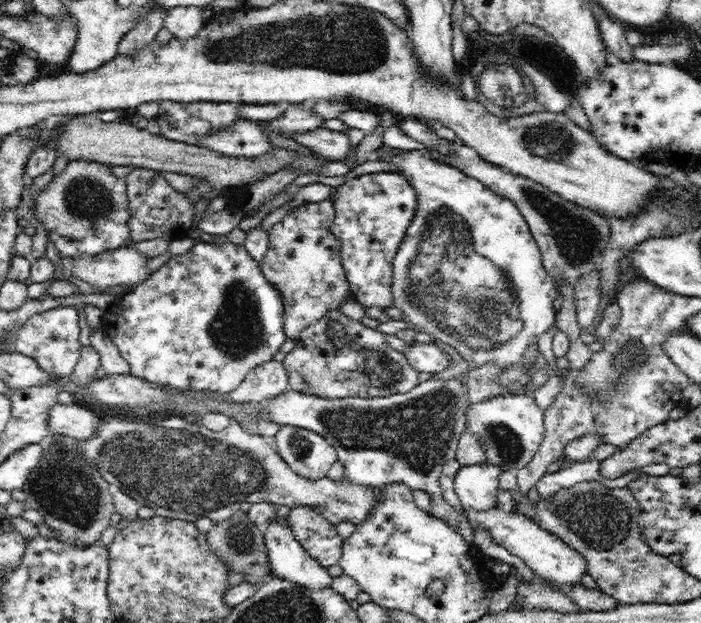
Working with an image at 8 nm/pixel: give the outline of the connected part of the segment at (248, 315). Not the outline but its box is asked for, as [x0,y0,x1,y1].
[101,240,286,395]

